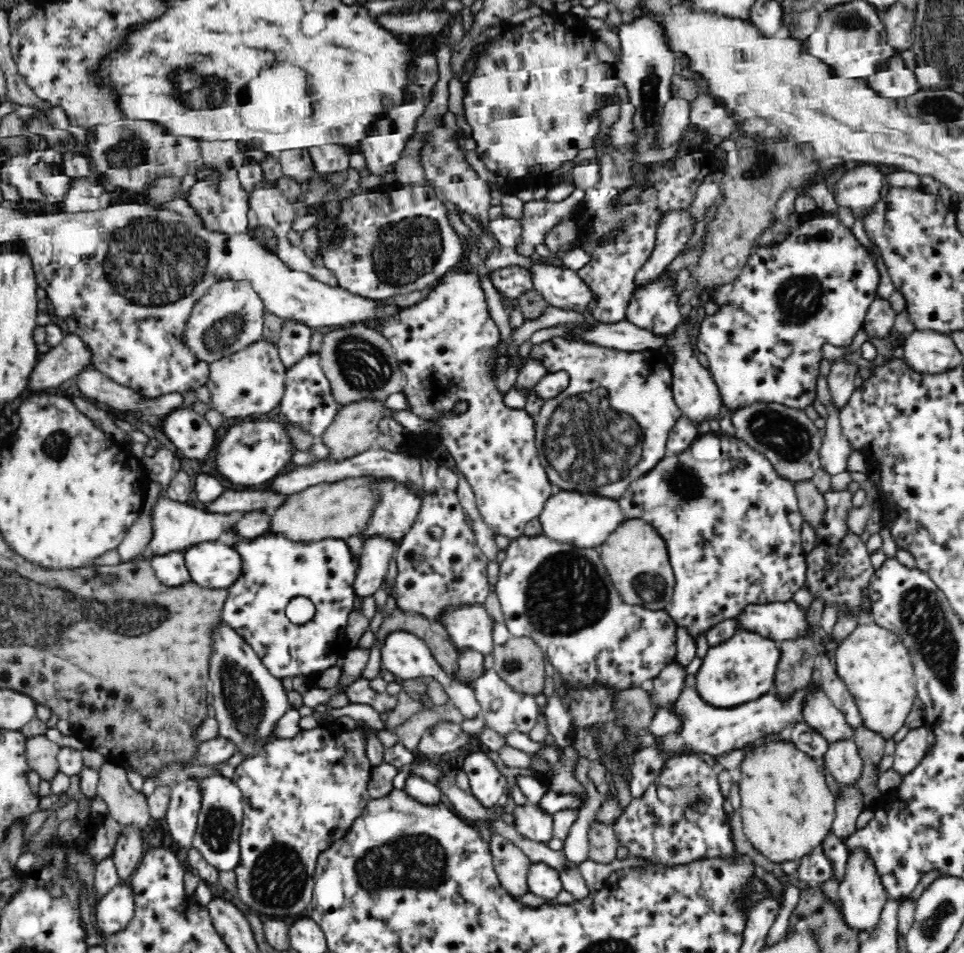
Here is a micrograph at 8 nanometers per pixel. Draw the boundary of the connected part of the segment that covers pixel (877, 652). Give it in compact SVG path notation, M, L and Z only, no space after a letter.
M874 622L858 624L854 632L837 645L833 660L839 679L858 706L863 725L881 734L885 740L892 739L905 724L917 698L912 662L900 638Z

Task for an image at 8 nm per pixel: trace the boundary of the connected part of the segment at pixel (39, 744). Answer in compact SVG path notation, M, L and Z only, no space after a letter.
M44 734L26 742L26 759L30 770L36 771L41 779L50 780L58 771L57 755L61 747L48 740Z

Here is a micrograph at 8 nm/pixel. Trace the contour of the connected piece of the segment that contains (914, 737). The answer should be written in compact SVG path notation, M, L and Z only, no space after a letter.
M924 726L910 729L904 740L896 743L893 768L900 775L908 774L924 757L929 748L927 742L928 729Z

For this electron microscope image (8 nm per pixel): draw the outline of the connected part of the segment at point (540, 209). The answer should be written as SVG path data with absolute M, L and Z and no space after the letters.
M576 188L571 196L560 202L528 201L524 206L522 226L522 240L514 248L518 256L532 256L536 247L544 243L546 236L564 219L573 218L577 207L580 207L586 191Z

